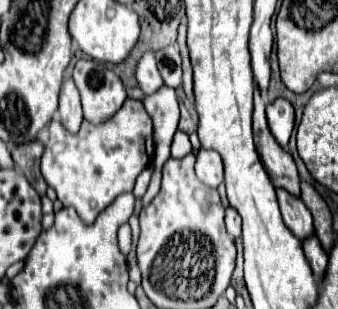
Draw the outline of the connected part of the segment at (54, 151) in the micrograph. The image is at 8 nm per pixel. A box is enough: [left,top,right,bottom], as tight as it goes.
[42,99,154,223]

